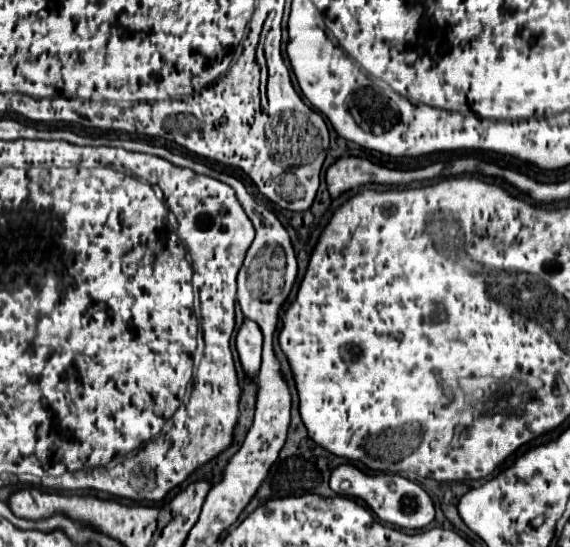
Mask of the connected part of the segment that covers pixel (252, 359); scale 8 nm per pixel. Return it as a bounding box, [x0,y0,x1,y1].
[236,319,262,377]

